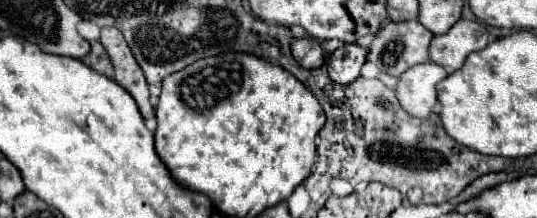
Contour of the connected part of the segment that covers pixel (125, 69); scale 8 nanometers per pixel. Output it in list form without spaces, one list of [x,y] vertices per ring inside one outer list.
[[[104,27],[100,35],[102,45],[106,47],[112,63],[114,63],[114,81],[122,85],[138,103],[140,113],[144,119],[154,117],[154,107],[150,105],[150,95],[148,95],[148,85],[142,75],[140,65],[136,63],[130,47],[124,41],[124,35],[116,27]]]

